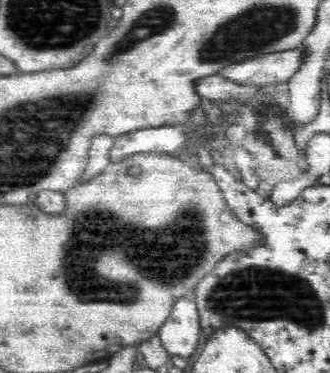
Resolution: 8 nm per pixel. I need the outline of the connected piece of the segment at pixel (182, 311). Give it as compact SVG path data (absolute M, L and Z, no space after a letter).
M191 296L178 299L169 320L158 330L166 351L171 355L192 357L201 339L201 318Z

